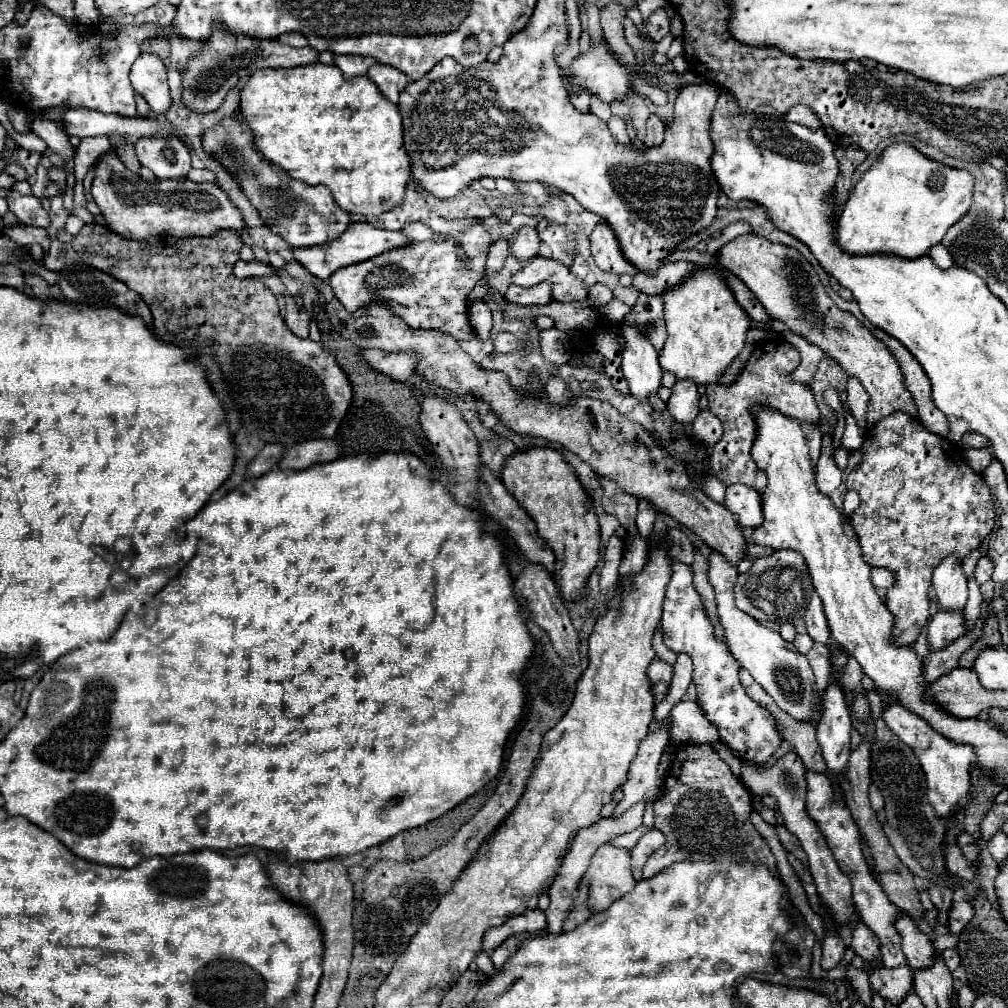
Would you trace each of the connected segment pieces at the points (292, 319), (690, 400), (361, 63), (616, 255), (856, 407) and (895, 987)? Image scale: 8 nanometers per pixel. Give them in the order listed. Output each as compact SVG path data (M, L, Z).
M286 292L286 326L298 336L298 338L308 338L308 324L310 324L310 316L306 314L306 310L296 302L296 298L292 298Z
M678 380L674 384L672 396L668 400L668 412L678 424L690 426L700 412L698 400L700 400L698 386L690 380Z
M336 56L336 66L342 70L344 78L356 78L356 76L366 76L370 66L374 66L374 58L364 58L364 56Z
M598 224L594 228L594 232L590 234L590 250L592 250L594 262L604 272L630 274L630 276L638 274L638 270L634 270L634 266L630 266L630 262L626 262L620 242L608 224Z
M850 378L848 380L848 388L846 388L846 406L848 412L856 418L860 428L866 428L866 408L868 408L868 394L862 388L862 384L858 382L858 378Z
M882 964L868 972L872 990L876 990L880 996L896 1004L900 1004L902 998L912 990L912 974L914 972L908 966L886 968Z

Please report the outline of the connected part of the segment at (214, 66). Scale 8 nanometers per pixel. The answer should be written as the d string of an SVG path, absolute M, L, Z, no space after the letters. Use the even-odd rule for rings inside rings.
M214 30L210 40L202 46L200 54L194 58L194 62L188 64L188 68L182 72L184 78L184 94L182 100L192 110L210 112L216 110L226 92L234 88L240 78L246 80L254 70L260 68L296 68L306 64L316 64L318 52L310 46L306 48L290 48L280 44L278 40L256 40L250 36L234 36L228 30Z

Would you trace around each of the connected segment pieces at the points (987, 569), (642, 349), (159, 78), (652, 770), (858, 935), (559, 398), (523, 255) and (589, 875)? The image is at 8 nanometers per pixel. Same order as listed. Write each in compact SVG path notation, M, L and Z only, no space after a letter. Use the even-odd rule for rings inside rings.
M982 556L982 558L978 560L978 564L976 564L976 570L974 570L974 578L976 578L976 582L978 582L978 584L988 582L990 576L992 576L992 570L994 570L992 560L990 560L988 556Z
M622 326L626 346L622 352L622 372L628 380L630 394L640 402L648 402L650 394L658 392L662 384L662 368L654 346L634 328Z
M140 54L130 70L134 90L150 104L154 114L164 114L172 106L166 68L156 54Z
M656 730L654 734L648 734L638 748L638 756L630 764L628 780L622 784L624 798L616 804L610 818L616 818L630 810L638 802L654 802L658 798L658 792L662 794L662 780L656 774L656 766L660 762L660 756L668 744L666 730Z
M858 922L854 926L854 932L852 932L852 950L856 954L860 954L864 960L872 960L876 954L878 954L878 936L874 936L874 932L864 924L864 922Z
M554 376L550 382L548 382L548 386L546 386L546 398L552 402L552 404L568 404L574 396L570 394L570 390L566 388L566 384L558 378L558 376Z
M522 226L518 232L518 238L514 240L512 252L518 260L526 260L538 254L538 246L540 246L540 238L534 226Z
M610 842L598 848L582 876L582 882L590 882L590 912L606 910L634 888L636 880L632 878L630 862L630 850L620 850Z

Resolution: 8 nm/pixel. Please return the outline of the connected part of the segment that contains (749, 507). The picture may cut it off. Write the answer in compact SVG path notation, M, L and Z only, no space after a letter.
M732 484L726 488L724 506L738 516L740 526L756 528L762 524L762 496L744 484Z

